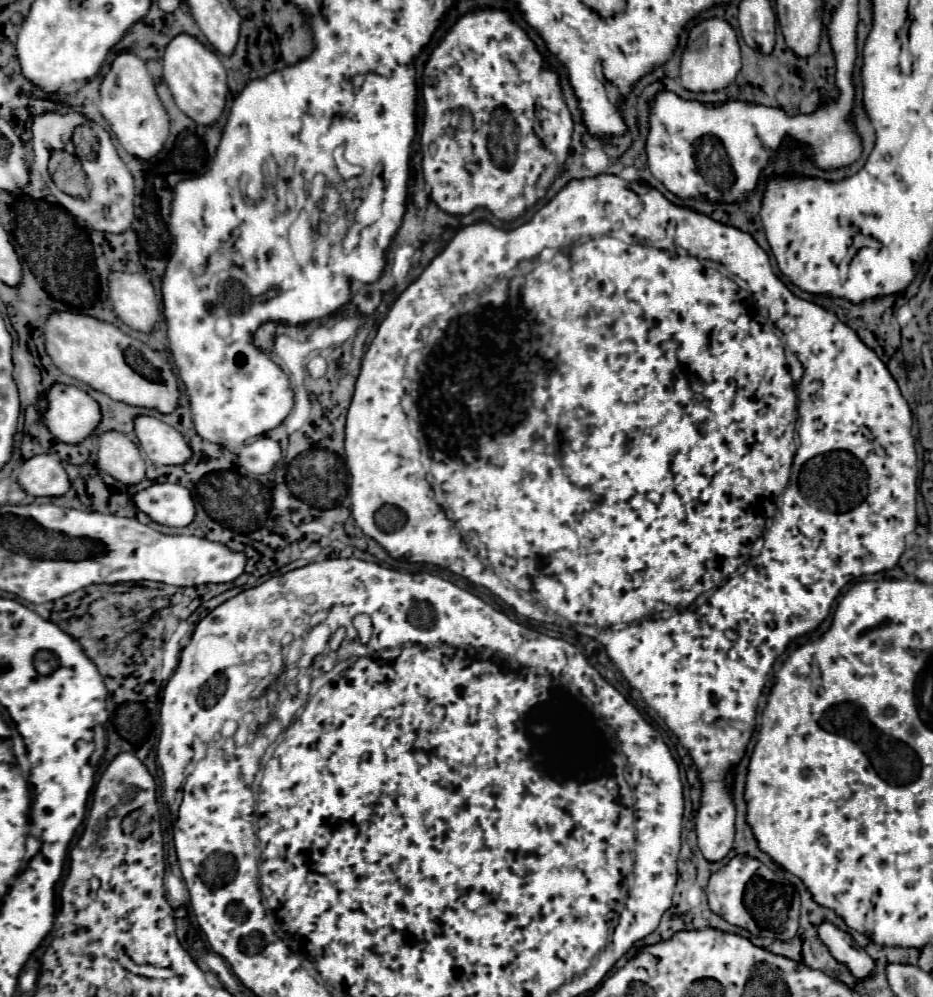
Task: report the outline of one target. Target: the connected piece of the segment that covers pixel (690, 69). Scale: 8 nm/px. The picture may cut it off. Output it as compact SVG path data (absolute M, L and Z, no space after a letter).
M707 19L695 25L689 33L687 47L681 55L681 85L687 91L711 93L729 87L741 73L741 53L733 27L723 19Z

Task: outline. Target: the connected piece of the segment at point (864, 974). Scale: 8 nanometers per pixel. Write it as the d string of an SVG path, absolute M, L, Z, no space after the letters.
M823 923L819 927L819 939L827 945L831 955L843 963L855 979L867 979L875 971L875 961L853 941L853 937L845 931L839 931L831 923Z

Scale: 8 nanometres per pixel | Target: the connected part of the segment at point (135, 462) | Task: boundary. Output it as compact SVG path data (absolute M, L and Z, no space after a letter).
M107 431L99 439L97 467L123 485L137 485L145 479L145 461L139 447L123 433Z

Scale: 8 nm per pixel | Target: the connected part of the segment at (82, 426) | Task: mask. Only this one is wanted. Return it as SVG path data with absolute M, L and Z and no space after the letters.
M55 383L49 393L49 407L43 415L49 431L63 443L83 443L101 423L99 403L85 391Z

